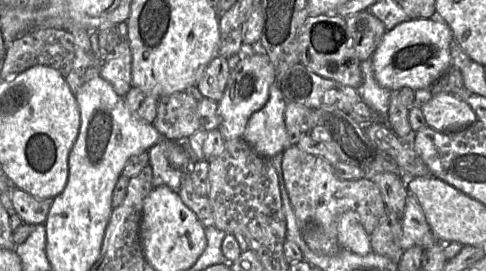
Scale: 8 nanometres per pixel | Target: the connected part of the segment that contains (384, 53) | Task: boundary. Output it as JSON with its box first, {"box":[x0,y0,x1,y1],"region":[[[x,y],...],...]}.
{"box":[370,18,452,91],"region":[[[409,18],[387,31],[371,56],[370,61],[374,78],[381,87],[391,91],[405,87],[413,90],[428,88],[452,66],[450,49],[452,41],[452,31],[445,22],[438,22],[431,18]]]}

